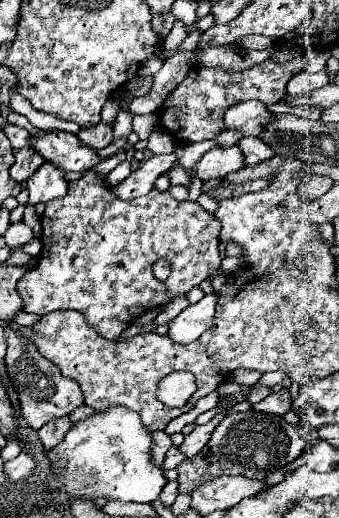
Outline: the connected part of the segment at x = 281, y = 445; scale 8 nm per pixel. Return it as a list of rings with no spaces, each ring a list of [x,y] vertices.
[[[247,411],[247,413],[231,413],[227,415],[217,429],[213,431],[211,439],[207,441],[207,445],[195,455],[195,457],[187,457],[185,461],[181,461],[177,465],[177,481],[179,481],[179,493],[193,493],[199,485],[221,477],[221,475],[243,475],[249,479],[265,479],[269,473],[285,467],[287,463],[291,463],[297,455],[303,453],[305,447],[309,447],[313,441],[313,429],[305,427],[305,425],[289,425],[283,417],[279,415],[269,415],[269,413],[257,413],[257,411]]]

